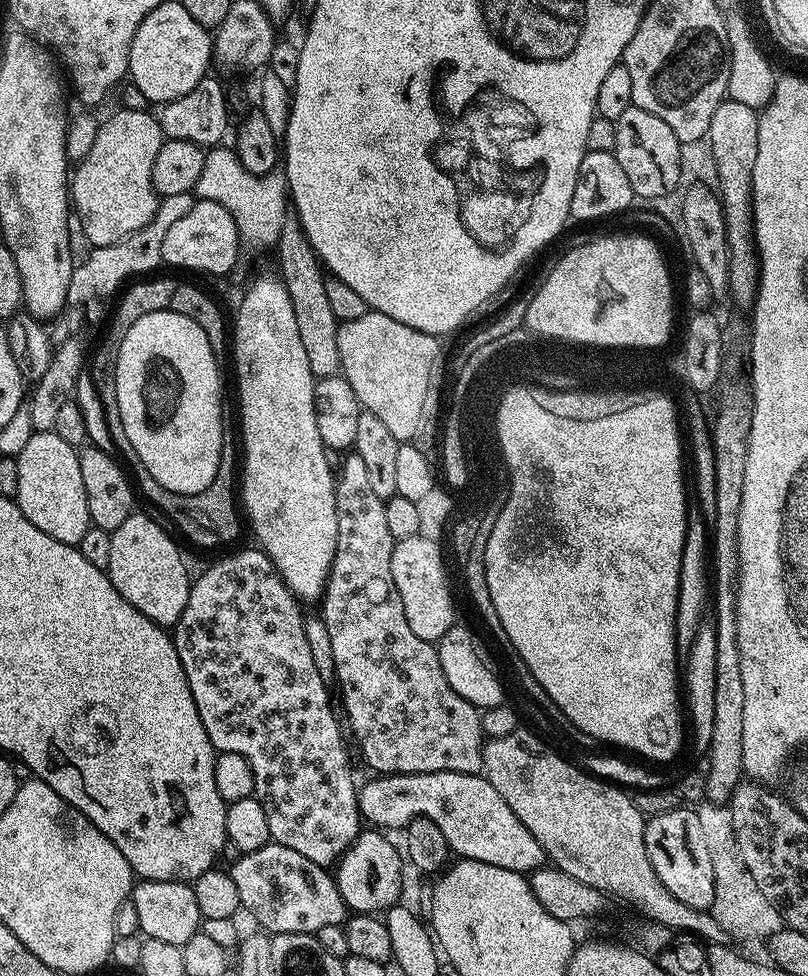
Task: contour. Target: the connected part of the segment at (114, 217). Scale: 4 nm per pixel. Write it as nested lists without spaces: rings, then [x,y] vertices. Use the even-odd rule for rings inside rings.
[[[116,110],[107,121],[101,123],[97,138],[90,152],[82,158],[70,176],[70,204],[74,209],[74,216],[80,219],[80,228],[89,240],[92,248],[110,246],[130,234],[134,230],[142,230],[146,222],[154,218],[158,210],[161,197],[157,196],[152,182],[154,158],[158,158],[158,150],[162,150],[166,137],[159,119],[151,111]]]

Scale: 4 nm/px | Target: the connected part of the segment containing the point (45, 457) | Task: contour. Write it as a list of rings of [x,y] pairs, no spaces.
[[[54,431],[33,432],[20,455],[15,457],[15,462],[18,466],[18,490],[14,499],[22,514],[26,514],[26,518],[30,518],[30,522],[34,522],[42,534],[50,534],[50,538],[58,538],[58,542],[79,545],[82,534],[86,534],[92,522],[86,506],[86,486],[82,486],[79,451],[64,442]]]

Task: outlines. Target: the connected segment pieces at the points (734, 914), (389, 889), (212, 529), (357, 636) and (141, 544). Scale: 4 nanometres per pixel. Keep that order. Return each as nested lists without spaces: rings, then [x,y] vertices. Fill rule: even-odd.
[[[705,805],[700,806],[697,812],[701,829],[705,831],[706,847],[714,869],[715,900],[710,909],[712,917],[733,939],[765,943],[784,927],[782,916],[776,906],[763,895],[740,858],[729,807]]]
[[[362,830],[358,838],[352,843],[351,848],[336,861],[334,865],[334,877],[338,888],[338,894],[342,896],[347,911],[352,914],[384,914],[388,909],[399,905],[400,891],[404,888],[404,868],[406,860],[401,849],[387,840],[385,833],[380,830]]]
[[[221,452],[214,480],[198,494],[175,494],[159,486],[148,472],[137,481],[136,486],[139,493],[141,490],[143,496],[160,508],[190,541],[202,548],[214,548],[232,541],[240,532],[240,520],[242,524],[238,502],[234,500],[238,468],[228,468],[228,480],[224,480],[224,476],[220,476],[220,472],[224,472],[224,464],[228,464],[228,456]]]
[[[355,450],[348,452],[348,457],[338,464],[336,482],[336,513],[338,514],[337,549],[334,550],[332,569],[329,571],[328,581],[324,586],[322,597],[322,617],[326,624],[327,633],[331,639],[331,653],[334,654],[334,670],[336,671],[334,684],[340,687],[340,696],[344,699],[344,712],[348,715],[346,728],[356,735],[360,743],[360,756],[364,764],[376,774],[385,776],[405,776],[406,774],[422,774],[423,772],[465,772],[471,776],[477,775],[483,769],[482,750],[486,743],[486,737],[480,725],[480,712],[466,698],[454,694],[450,682],[446,682],[446,674],[442,674],[442,662],[438,662],[436,645],[433,641],[418,638],[414,630],[410,630],[410,622],[406,622],[406,610],[402,610],[402,598],[398,598],[398,586],[394,586],[394,574],[390,574],[390,558],[394,554],[395,538],[390,534],[386,523],[385,500],[378,498],[371,486],[368,471],[362,458],[358,458]]]
[[[140,514],[126,518],[126,522],[111,533],[110,566],[106,571],[118,594],[161,628],[171,629],[182,610],[186,610],[190,587],[190,575],[179,546],[168,537],[162,525],[148,524],[147,518]]]

